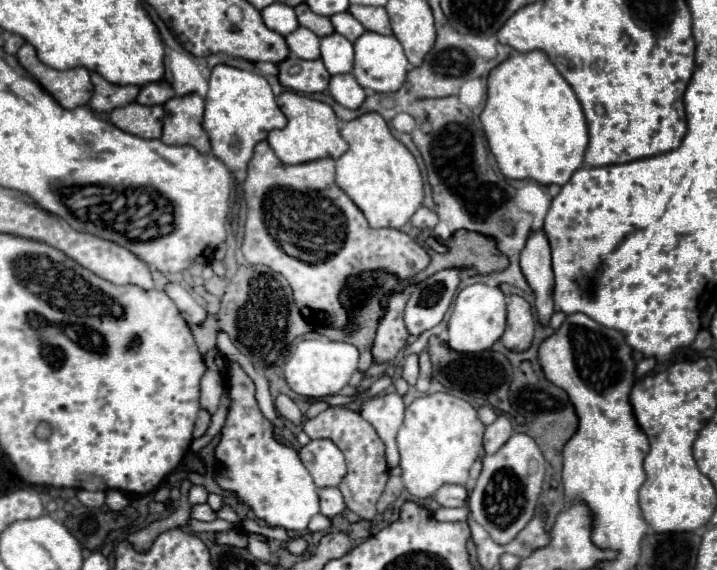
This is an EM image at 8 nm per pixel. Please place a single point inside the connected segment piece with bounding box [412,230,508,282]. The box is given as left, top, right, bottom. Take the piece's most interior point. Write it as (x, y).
(467, 249)

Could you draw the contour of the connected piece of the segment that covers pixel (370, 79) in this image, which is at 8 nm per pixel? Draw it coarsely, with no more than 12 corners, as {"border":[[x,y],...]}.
{"border":[[366,30],[354,42],[362,88],[396,92],[408,60],[394,36]]}

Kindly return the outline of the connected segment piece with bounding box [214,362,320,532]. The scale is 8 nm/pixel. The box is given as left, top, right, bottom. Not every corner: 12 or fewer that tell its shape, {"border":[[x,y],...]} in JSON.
{"border":[[228,364],[216,484],[266,524],[306,530],[318,488]]}

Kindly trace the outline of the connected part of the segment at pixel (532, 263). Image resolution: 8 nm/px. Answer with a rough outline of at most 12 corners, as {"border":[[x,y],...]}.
{"border":[[534,230],[520,254],[536,310],[548,324],[554,306],[552,254],[544,230]]}

